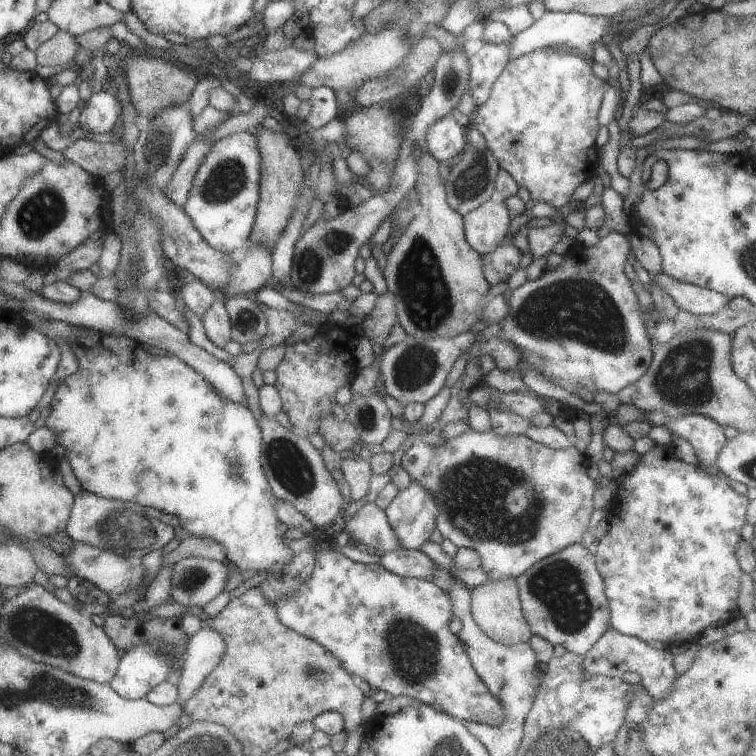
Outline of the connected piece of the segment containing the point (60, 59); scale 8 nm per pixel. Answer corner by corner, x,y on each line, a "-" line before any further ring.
59,30
52,38
41,44
36,50
36,62
40,66
62,66
74,65
74,56
78,54
78,46
75,37
69,32

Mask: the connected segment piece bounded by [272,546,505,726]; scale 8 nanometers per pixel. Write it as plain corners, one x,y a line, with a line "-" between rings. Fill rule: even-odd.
324,546
314,556
311,576
297,587
295,593
272,603
284,626
327,648
357,681
366,680
374,691
385,690
388,696
410,697
461,721
492,726
504,722
504,706
492,696
472,668
458,637
448,629
453,612
447,592
426,579
398,576
378,563
352,561
338,552
338,548

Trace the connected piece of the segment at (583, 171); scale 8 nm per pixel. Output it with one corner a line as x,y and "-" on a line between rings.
540,47
532,52
523,54
514,60
508,61
500,76
496,78
492,85
488,100
477,107
469,122
470,126
476,127
484,136
487,148
499,162
499,167
514,177
520,187
526,188
531,194
531,202
542,201
551,204
555,209
564,206
571,200
572,193
580,184
594,177
598,166
597,145
595,143
596,134
599,129
597,114
601,107
601,100
607,91
608,83
597,78
592,71
592,65
586,59
574,54
570,48
566,51
554,47

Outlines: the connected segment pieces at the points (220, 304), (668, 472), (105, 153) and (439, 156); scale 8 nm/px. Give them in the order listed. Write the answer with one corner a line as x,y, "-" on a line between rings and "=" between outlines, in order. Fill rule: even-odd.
218,297
201,318
206,336
221,349
231,340
231,322
225,301
=
654,443
646,453
639,455
635,467
632,468
630,472
627,472
624,476
621,476
619,479
617,479
617,482
619,485
616,494
613,498
613,507
611,508
610,514
608,516
610,530
608,530
608,532
606,532
606,534
604,534
604,536
602,536
600,540
596,540
596,545
592,548
597,570
600,573
601,579
603,580
604,592
606,598
608,599
608,606
610,611
609,628
613,628
614,631
616,631
617,633
622,633
623,635
639,638
644,642
666,642
666,647
669,647
670,642
672,642
673,646
674,642
678,642
678,640
682,641
682,638
690,638
690,636
694,637
694,634
696,634
696,632
702,633
702,630
708,628
708,626
716,625
716,622
726,622
726,620
730,621
730,618
735,618
738,613
736,597
739,595
740,577
743,573
743,570
738,564
738,559
736,556
736,547
738,546
738,543
742,540
740,530
742,526
744,526
745,516
747,513
747,506
751,500
749,500
747,496
742,496
738,494
738,492
734,491
732,487
729,486
728,482
726,482
722,477
719,477
718,475
708,474
705,470
702,470
700,466
698,466
698,464
688,464
685,463
683,460
676,458
675,450
673,449
672,445
666,446
658,443
=
77,139
63,151
65,158
80,165
93,177
102,178
108,172
122,170
126,160
126,149
120,145
=
448,113
426,133
427,151
439,162
456,156
467,143
467,127
456,113

